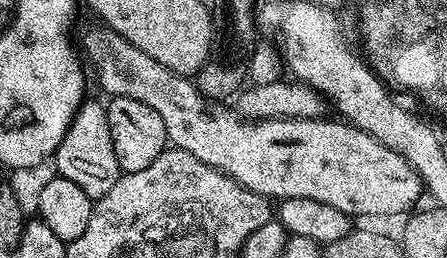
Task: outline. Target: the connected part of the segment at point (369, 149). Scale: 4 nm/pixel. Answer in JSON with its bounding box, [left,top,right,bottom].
[84,24,423,216]

